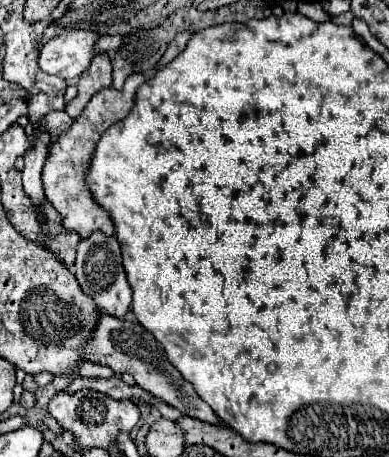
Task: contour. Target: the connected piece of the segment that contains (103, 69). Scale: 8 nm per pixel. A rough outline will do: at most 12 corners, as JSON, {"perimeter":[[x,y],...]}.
{"perimeter":[[99,52],[79,76],[79,94],[65,106],[77,118],[95,92],[111,86],[111,60]]}

